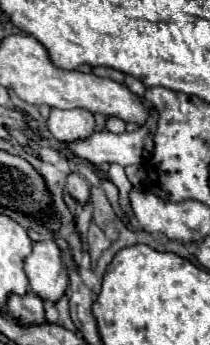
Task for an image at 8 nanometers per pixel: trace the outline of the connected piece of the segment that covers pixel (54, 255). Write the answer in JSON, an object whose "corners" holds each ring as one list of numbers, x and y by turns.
{"corners":[[36,242,24,262,24,270,34,294,42,300,58,302,68,288,68,272,60,260,56,242]]}

